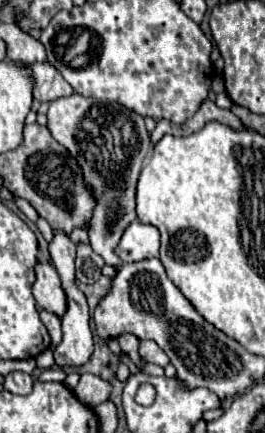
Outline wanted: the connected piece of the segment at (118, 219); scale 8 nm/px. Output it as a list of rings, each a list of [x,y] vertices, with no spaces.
[[[69,95],[51,103],[47,119],[51,135],[77,159],[87,185],[97,197],[89,229],[89,245],[105,259],[105,263],[121,269],[123,263],[117,257],[115,247],[127,225],[137,219],[135,185],[139,171],[151,153],[151,141],[143,117],[119,103],[101,105],[83,95]]]

